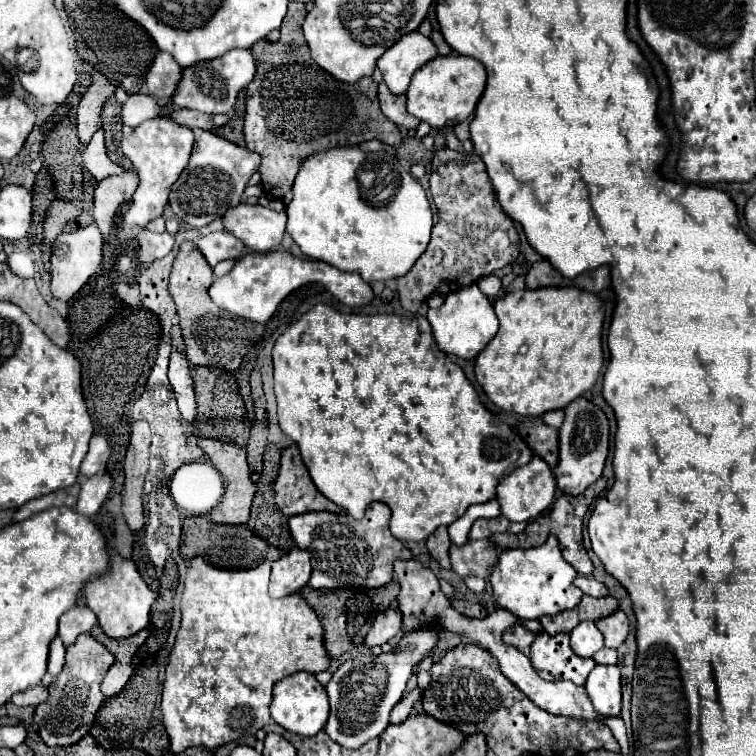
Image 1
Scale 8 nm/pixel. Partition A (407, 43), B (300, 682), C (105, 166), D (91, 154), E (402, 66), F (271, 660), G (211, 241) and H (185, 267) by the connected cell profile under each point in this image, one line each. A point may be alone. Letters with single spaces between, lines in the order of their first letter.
A E
B
C D
F
G
H

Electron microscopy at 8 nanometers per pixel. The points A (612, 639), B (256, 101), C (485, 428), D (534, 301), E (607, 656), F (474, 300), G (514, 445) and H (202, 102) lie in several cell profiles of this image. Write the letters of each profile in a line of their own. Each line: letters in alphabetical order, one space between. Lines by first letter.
A
B
C G
D
E
F
H

